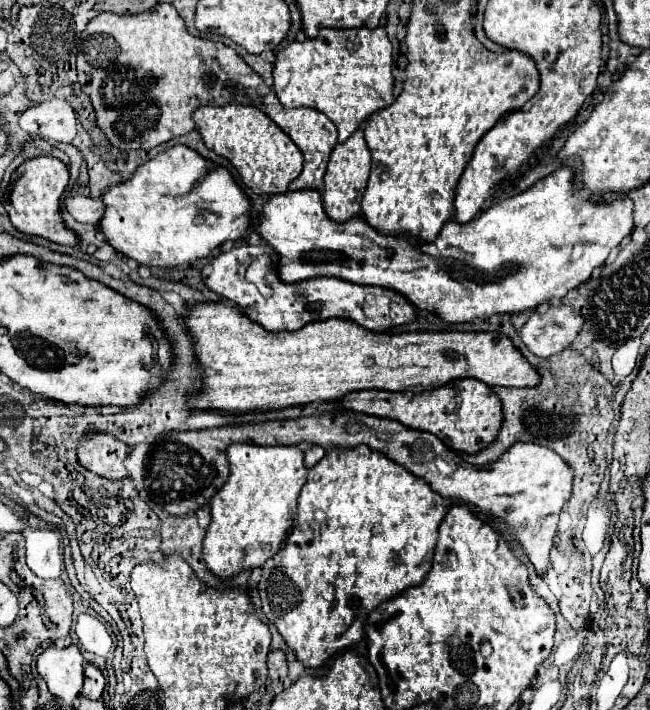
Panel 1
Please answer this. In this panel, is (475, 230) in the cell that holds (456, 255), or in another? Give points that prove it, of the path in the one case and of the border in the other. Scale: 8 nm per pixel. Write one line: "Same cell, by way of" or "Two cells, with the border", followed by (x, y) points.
Same cell, by way of (476, 260)

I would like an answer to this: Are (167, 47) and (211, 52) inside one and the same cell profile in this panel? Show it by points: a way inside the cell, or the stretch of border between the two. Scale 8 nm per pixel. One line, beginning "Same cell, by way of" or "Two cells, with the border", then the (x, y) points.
Same cell, by way of (190, 48)

